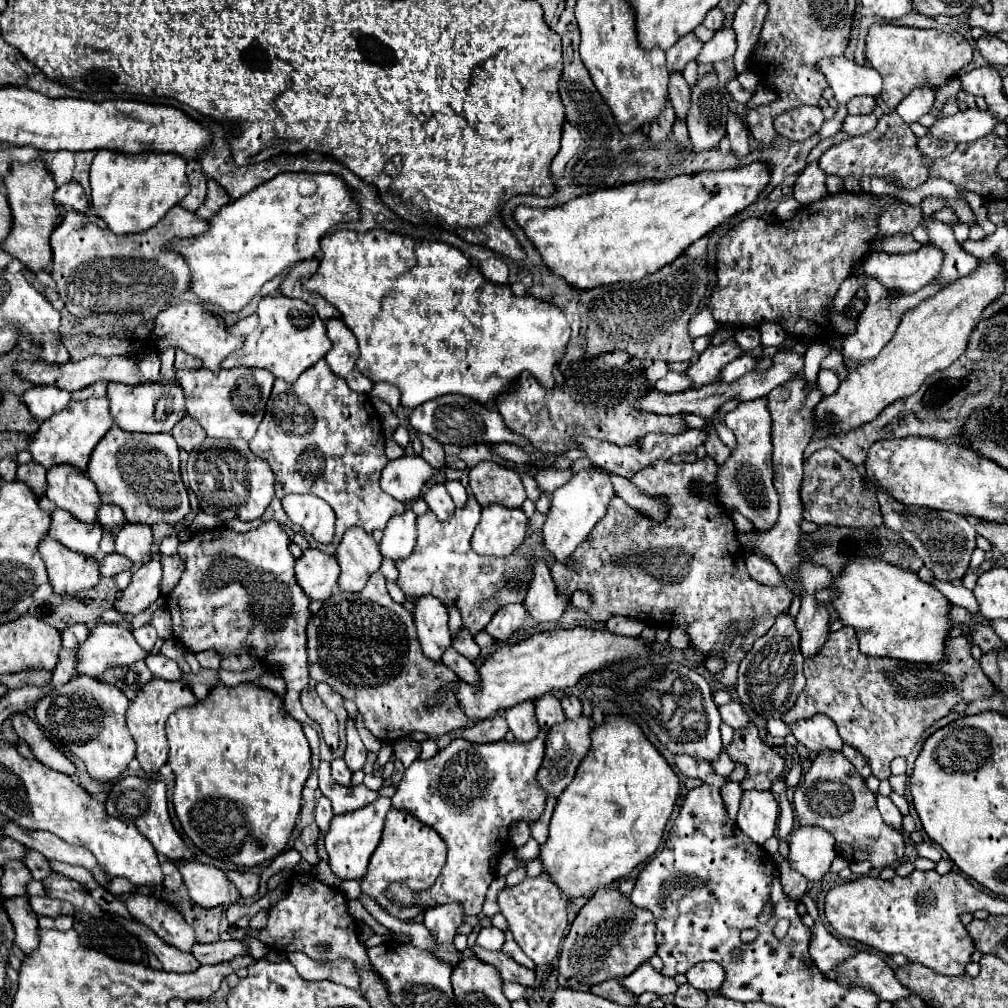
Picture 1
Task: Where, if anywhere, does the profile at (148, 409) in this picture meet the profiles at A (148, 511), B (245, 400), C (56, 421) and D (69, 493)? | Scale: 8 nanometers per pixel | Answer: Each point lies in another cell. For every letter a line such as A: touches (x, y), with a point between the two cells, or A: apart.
A: touches (139, 432)
B: touches (183, 397)
C: touches (109, 411)
D: apart

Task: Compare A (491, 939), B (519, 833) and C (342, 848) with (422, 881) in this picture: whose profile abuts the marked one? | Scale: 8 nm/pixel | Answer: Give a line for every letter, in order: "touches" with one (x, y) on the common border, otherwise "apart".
A: apart
B: apart
C: touches (377, 845)

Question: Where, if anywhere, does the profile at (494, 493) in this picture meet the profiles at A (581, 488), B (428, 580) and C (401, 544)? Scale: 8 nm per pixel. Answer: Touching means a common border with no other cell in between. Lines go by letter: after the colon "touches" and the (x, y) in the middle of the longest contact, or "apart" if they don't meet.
A: apart
B: touches (476, 500)
C: apart

